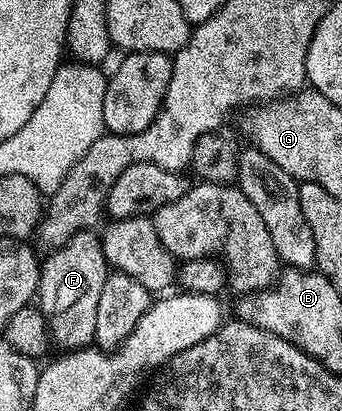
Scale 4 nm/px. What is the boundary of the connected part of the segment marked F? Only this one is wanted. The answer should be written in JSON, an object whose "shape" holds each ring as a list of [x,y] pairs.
{"shape":[[[94,229],[77,232],[77,236],[61,244],[61,248],[50,251],[46,257],[39,268],[37,305],[47,321],[51,341],[67,352],[90,347],[95,341],[101,288],[105,288],[109,273],[99,234]]]}

